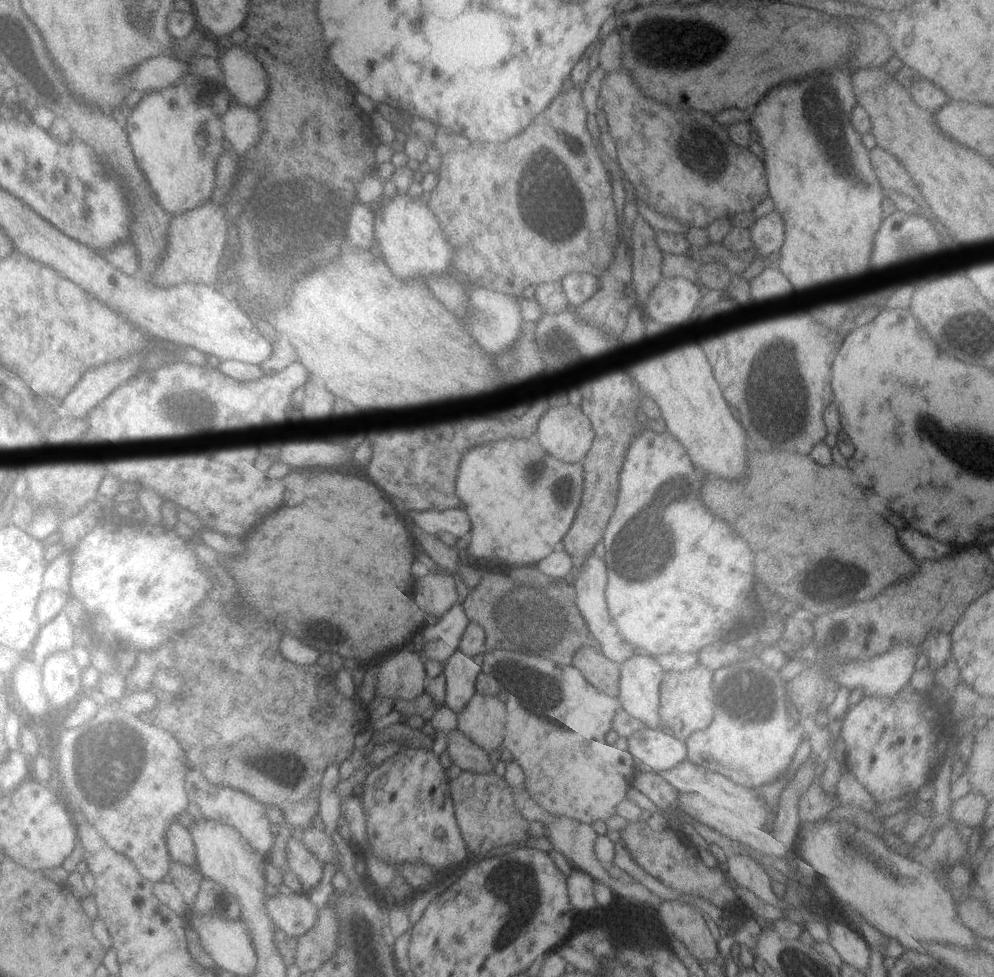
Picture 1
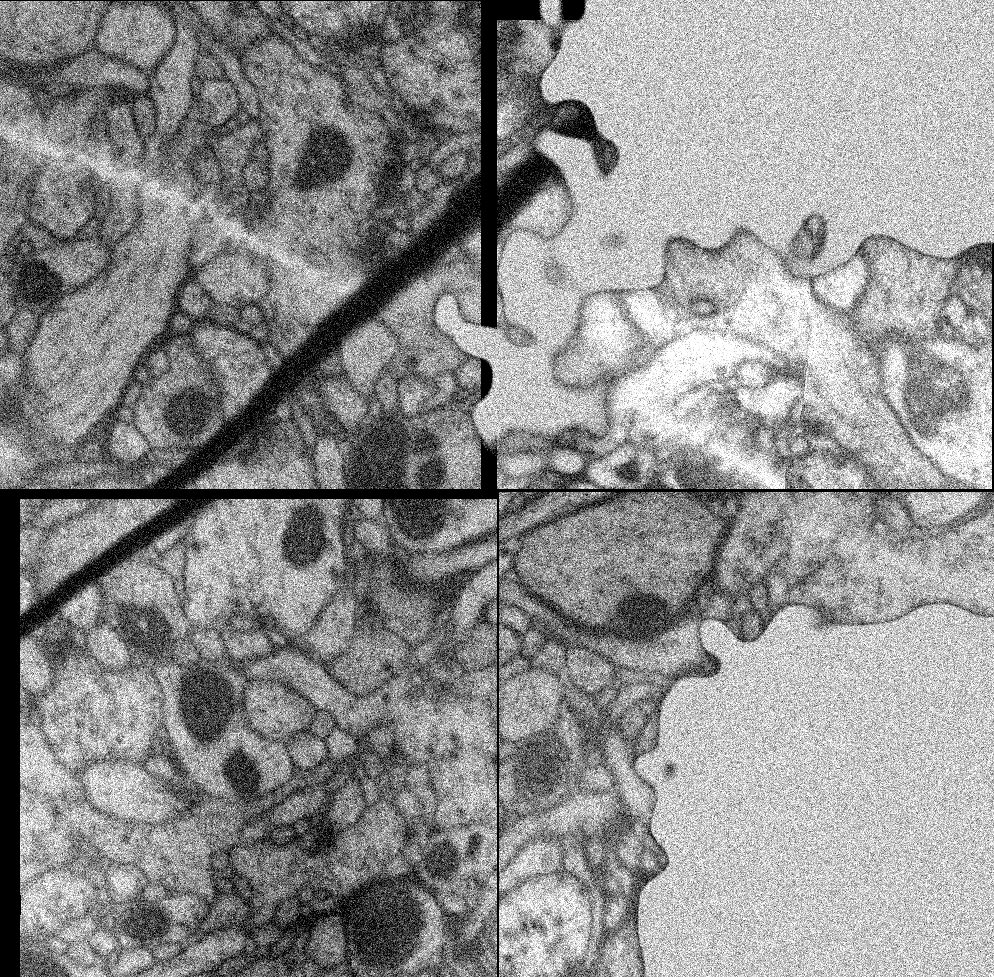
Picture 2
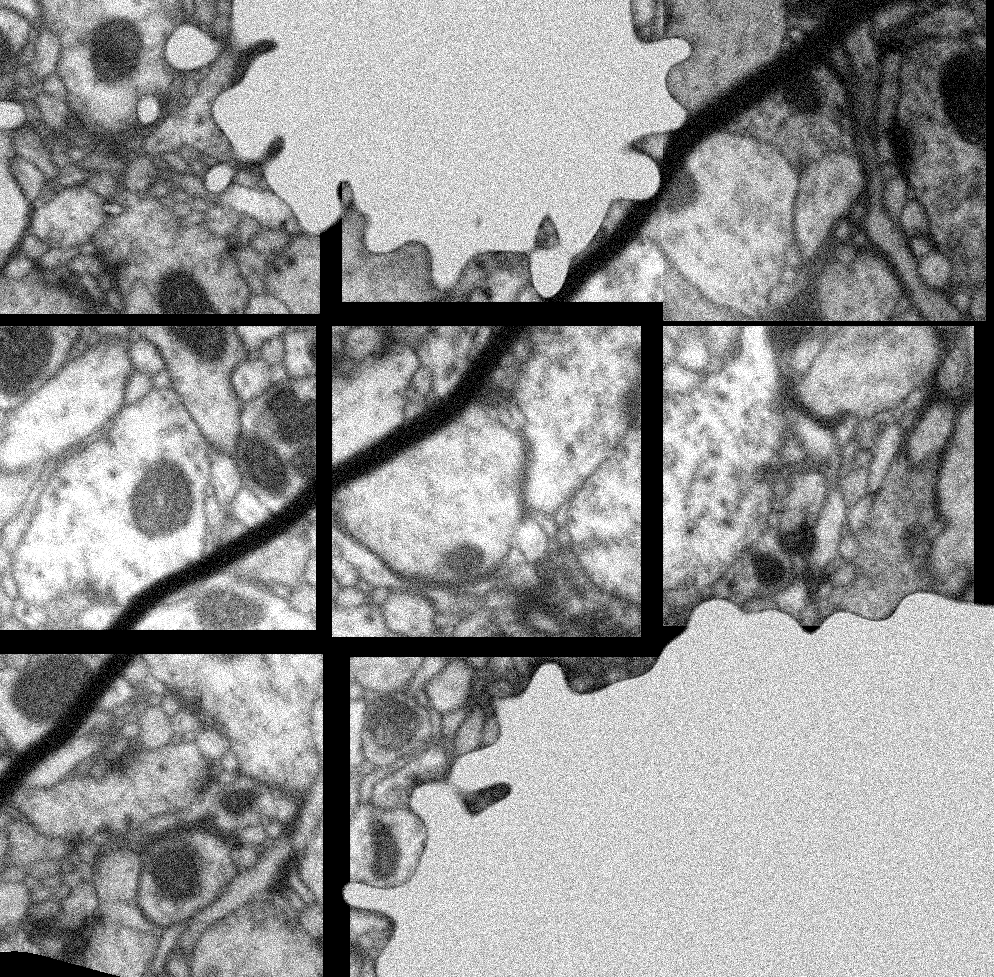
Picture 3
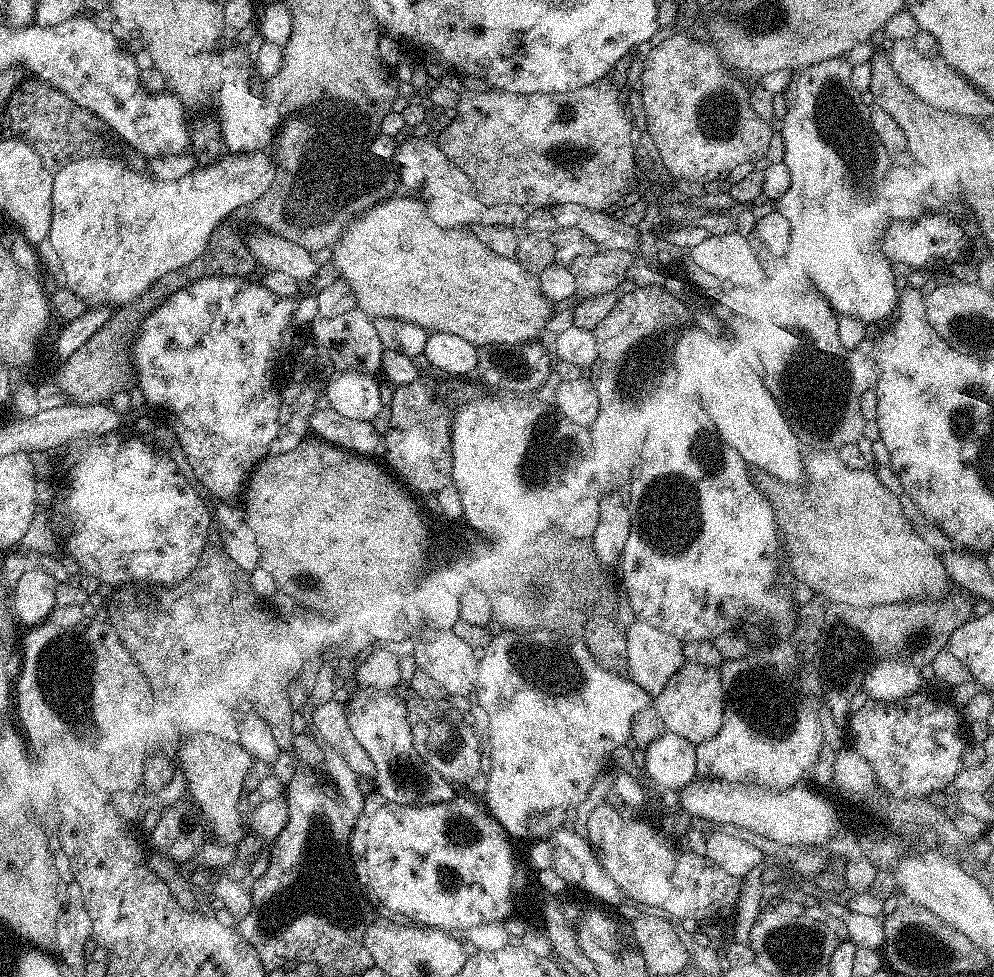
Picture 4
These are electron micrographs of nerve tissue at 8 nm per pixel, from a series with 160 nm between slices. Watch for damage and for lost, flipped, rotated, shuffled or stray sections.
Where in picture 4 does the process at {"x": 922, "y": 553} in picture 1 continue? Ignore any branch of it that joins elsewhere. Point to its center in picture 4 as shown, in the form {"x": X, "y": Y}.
{"x": 971, "y": 572}

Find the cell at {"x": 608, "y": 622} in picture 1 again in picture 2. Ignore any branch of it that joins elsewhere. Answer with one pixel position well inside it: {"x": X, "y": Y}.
{"x": 329, "y": 463}

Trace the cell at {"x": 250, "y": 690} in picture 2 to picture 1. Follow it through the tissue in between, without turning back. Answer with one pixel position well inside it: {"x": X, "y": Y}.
{"x": 687, "y": 704}

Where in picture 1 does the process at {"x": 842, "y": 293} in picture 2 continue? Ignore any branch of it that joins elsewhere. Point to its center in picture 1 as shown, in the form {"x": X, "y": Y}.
{"x": 176, "y": 134}

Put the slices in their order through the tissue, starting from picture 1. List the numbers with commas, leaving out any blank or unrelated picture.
1, 4, 3, 2

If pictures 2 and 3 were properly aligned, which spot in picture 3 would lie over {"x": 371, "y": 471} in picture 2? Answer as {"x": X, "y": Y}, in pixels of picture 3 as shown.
{"x": 264, "y": 447}

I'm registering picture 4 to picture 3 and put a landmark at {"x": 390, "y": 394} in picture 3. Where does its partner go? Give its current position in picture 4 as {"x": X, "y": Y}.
{"x": 442, "y": 397}

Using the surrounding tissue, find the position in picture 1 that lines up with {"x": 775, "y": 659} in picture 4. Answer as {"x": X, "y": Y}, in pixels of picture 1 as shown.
{"x": 760, "y": 671}

